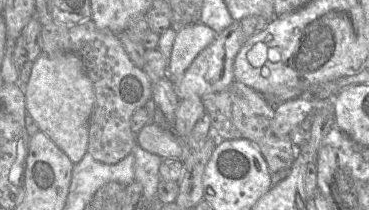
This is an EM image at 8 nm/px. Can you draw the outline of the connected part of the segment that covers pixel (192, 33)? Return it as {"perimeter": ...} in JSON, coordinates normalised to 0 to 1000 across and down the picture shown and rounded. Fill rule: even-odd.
{"perimeter":[[[545,105],[512,119],[477,157],[453,348],[472,405],[491,386],[526,281],[580,190],[585,162]]]}

